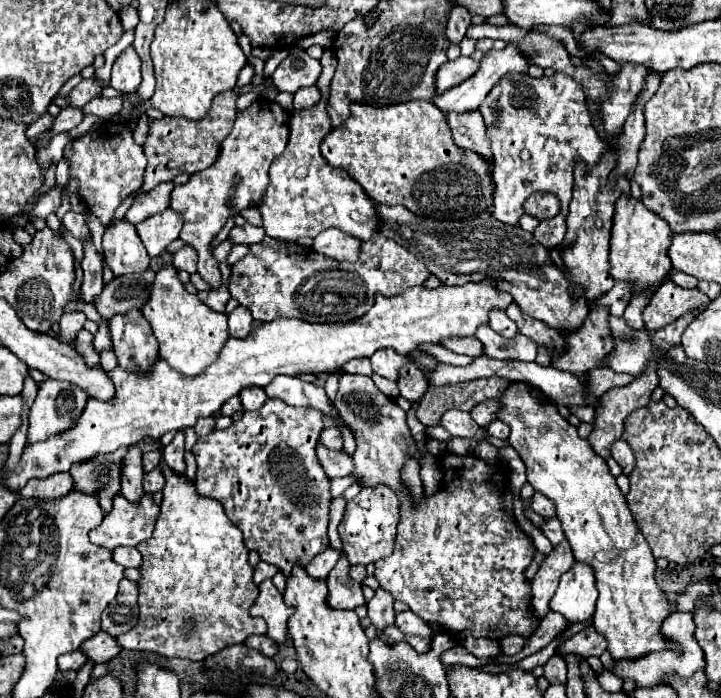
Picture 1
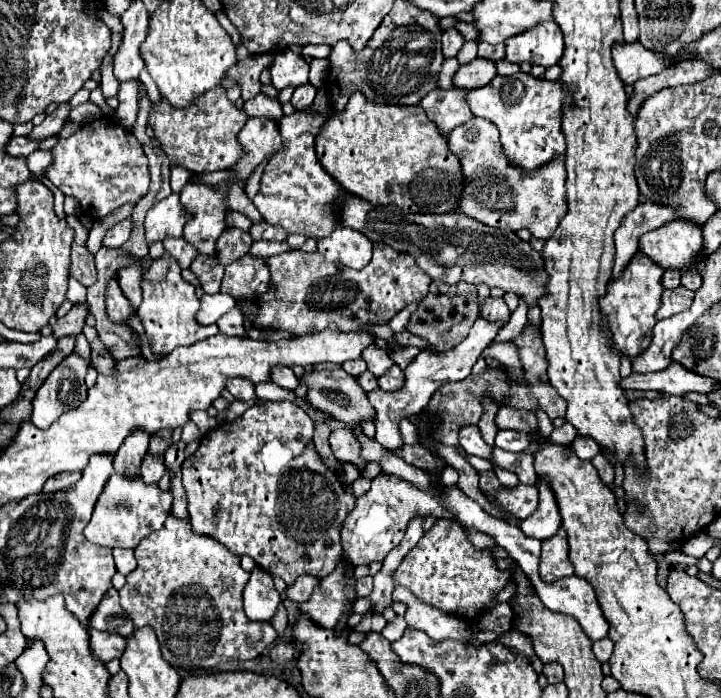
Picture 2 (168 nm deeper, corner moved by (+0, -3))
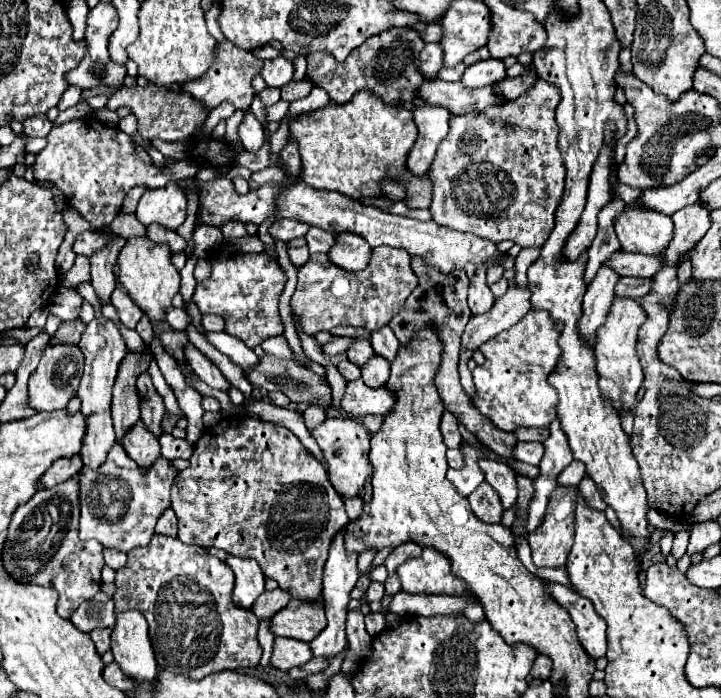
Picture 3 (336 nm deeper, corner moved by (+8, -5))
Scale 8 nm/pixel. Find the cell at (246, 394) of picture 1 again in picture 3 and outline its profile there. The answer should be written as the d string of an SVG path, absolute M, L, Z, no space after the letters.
M186 343L182 347L182 351L184 351L184 357L186 357L190 369L198 375L198 379L202 379L204 383L208 383L210 387L228 391L230 383L226 381L226 377L220 373L220 369L206 355L202 355L192 343Z

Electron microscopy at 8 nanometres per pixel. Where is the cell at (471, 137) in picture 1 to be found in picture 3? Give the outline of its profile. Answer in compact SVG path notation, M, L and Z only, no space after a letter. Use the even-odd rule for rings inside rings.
M544 79L524 91L518 99L506 101L488 111L458 115L450 119L450 131L440 143L434 163L428 171L432 179L432 217L436 223L452 227L456 231L470 231L492 243L512 241L520 247L542 247L554 229L554 213L564 193L566 167L558 149L560 127L556 123L554 111L560 103L560 91ZM508 121L520 121L520 127L510 127Z

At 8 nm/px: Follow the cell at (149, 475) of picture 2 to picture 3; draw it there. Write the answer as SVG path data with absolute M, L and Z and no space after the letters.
M142 421L136 423L136 427L132 427L132 431L128 431L120 443L140 467L150 467L160 457L158 437L150 433Z

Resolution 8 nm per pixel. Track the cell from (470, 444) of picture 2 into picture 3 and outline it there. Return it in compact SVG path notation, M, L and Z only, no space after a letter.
M480 461L482 471L486 473L486 481L496 487L496 493L500 495L500 501L504 503L504 509L510 509L516 503L516 475L512 469L508 469L506 463L498 461Z

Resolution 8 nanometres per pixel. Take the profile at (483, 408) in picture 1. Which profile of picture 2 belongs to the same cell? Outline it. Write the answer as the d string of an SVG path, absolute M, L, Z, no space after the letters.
M502 405L496 413L496 427L498 429L516 429L516 431L532 431L538 425L534 413L526 413L524 409L508 409Z

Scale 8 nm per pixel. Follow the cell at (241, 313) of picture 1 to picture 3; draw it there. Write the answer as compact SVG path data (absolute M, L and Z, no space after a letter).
M202 315L200 325L204 331L224 331L224 319L220 319L220 315Z

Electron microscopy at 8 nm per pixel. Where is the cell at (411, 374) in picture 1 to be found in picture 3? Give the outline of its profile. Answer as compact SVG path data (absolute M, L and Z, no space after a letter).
M374 355L374 357L366 363L366 367L362 367L360 371L362 371L362 381L364 381L368 387L376 389L376 387L386 385L386 381L388 381L388 377L390 377L390 363L388 363L384 357Z

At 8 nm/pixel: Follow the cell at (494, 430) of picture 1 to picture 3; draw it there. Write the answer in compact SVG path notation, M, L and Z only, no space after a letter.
M518 443L518 447L514 449L514 457L524 461L524 463L530 463L530 465L540 465L540 459L542 459L542 453L544 453L544 445L542 443Z

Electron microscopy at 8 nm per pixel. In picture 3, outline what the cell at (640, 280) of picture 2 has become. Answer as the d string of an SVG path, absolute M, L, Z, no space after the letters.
M616 297L612 309L606 317L606 323L598 329L596 341L596 371L598 371L598 385L602 395L612 403L618 413L632 413L636 405L636 393L642 385L642 367L636 353L636 339L638 329L644 323L644 309L636 299L620 299Z

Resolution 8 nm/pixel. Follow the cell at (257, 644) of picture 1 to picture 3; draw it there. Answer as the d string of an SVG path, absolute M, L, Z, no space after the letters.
M276 637L274 639L274 651L272 651L272 661L270 665L288 671L292 667L304 665L312 659L310 643L300 643L298 639L288 639L288 637Z

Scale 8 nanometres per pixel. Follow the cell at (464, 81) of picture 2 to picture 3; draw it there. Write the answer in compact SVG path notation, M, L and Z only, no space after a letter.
M486 59L486 61L478 61L474 65L470 65L462 77L462 83L466 87L486 87L486 85L494 85L500 79L506 77L506 67L500 59Z

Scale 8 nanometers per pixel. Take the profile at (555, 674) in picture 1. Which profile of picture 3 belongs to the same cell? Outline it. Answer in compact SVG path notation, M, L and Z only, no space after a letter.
M538 655L534 665L532 665L532 677L538 677L538 679L548 679L550 673L552 673L552 661L546 657L546 655Z

